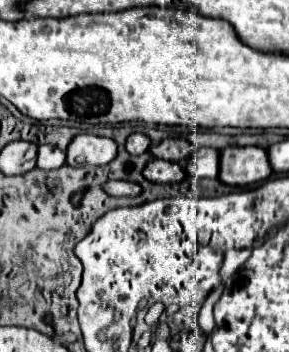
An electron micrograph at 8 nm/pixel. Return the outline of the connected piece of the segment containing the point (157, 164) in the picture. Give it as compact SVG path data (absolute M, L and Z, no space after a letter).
M151 159L151 163L147 163L147 167L143 169L143 175L153 183L181 183L185 179L185 171L179 163L163 159Z

